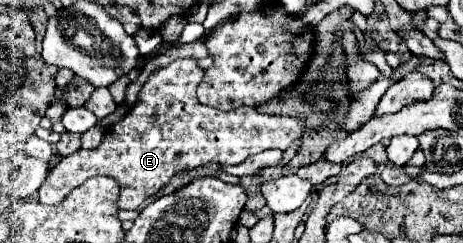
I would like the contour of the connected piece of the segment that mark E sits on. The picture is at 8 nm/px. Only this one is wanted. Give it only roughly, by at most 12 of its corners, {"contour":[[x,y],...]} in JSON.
{"contour":[[204,69],[152,71],[96,149],[48,171],[40,203],[88,177],[140,211],[176,173],[286,151],[300,117],[218,111]]}

